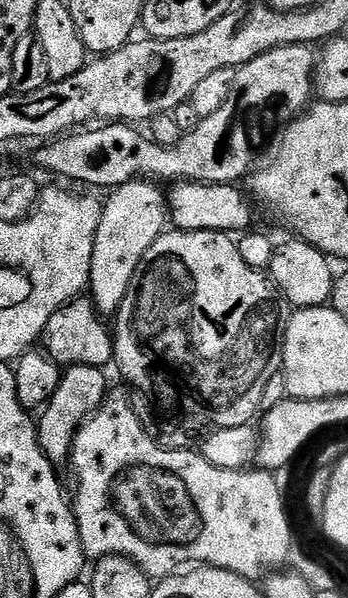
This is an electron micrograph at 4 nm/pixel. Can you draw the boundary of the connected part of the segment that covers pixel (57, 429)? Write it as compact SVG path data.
M72 366L63 371L62 381L56 386L56 392L52 394L45 408L41 409L39 416L42 417L37 417L36 420L38 444L51 464L61 466L69 461L74 435L107 397L106 374L103 369L96 366Z

